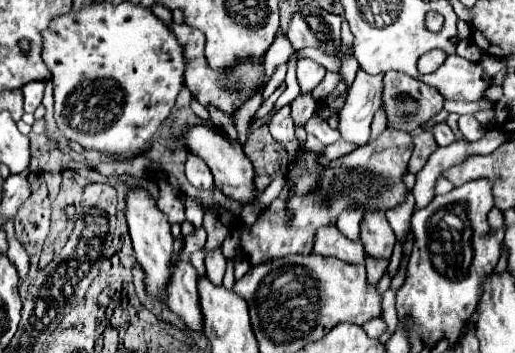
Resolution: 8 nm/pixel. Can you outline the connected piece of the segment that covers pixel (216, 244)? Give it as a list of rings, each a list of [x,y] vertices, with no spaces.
[[[208,212],[208,214],[204,216],[204,230],[208,232],[208,242],[206,242],[206,246],[204,246],[206,254],[210,254],[210,252],[214,252],[214,250],[220,250],[224,238],[230,234],[230,228],[228,228],[226,224],[222,224],[212,212]]]

